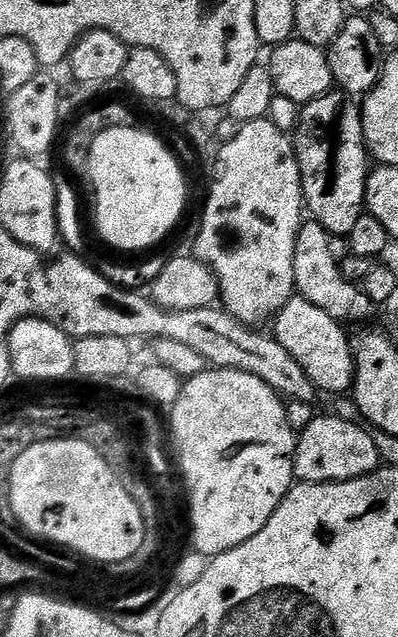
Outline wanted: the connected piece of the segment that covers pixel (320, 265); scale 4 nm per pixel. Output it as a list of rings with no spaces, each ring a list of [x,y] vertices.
[[[304,222],[297,233],[293,249],[293,281],[298,298],[325,309],[329,317],[338,319],[344,325],[363,323],[371,315],[373,304],[371,298],[363,292],[362,286],[347,283],[343,276],[340,260],[333,257],[331,241],[333,236],[320,223]]]

